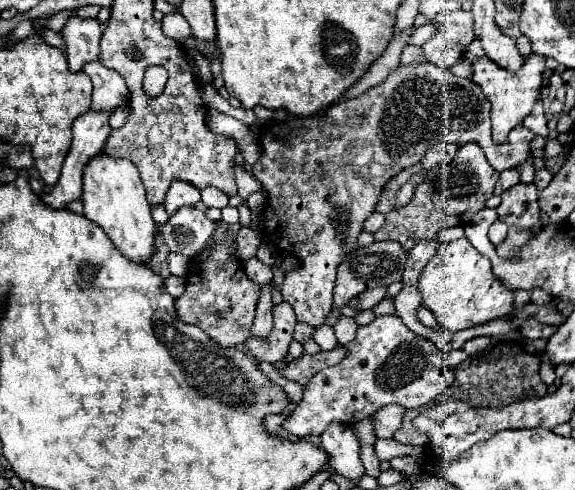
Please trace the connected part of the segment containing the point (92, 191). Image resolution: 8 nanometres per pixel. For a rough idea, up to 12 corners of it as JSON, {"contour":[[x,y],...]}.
{"contour":[[104,153],[84,169],[84,217],[134,263],[158,227],[140,173]]}

